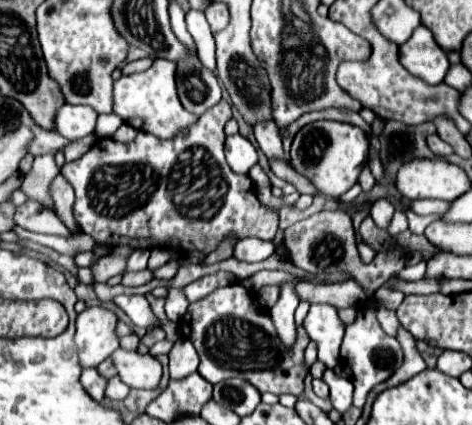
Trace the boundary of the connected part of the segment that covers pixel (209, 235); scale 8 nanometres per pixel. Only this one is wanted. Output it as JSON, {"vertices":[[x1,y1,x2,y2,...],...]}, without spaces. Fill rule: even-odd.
{"vertices":[[221,99,215,107,207,109,193,127,175,139,157,139,145,131,139,131,131,143,119,143,111,137,101,137,81,159,65,163,61,167,61,175,75,189,73,213,81,231,93,235,95,241,105,247,115,247,115,239,121,235,153,237,161,247,167,245,169,237,177,237,183,255,191,251,211,253,227,233,235,233,237,239,259,237,271,241,277,231,279,213,263,207,255,197,255,185,249,175,237,175,225,161,223,127,229,117,231,105]]}

